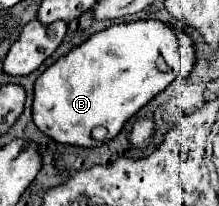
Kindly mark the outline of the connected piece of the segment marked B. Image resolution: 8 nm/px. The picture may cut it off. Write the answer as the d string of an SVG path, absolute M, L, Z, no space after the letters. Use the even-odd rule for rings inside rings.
M160 20L112 24L92 34L86 42L42 72L36 80L32 118L36 126L56 142L92 148L96 146L92 136L96 126L104 126L108 130L106 140L112 140L128 118L160 94L179 74L190 76L194 64L194 40L186 34L178 38L178 30L172 24ZM160 58L166 62L167 72L160 72Z

